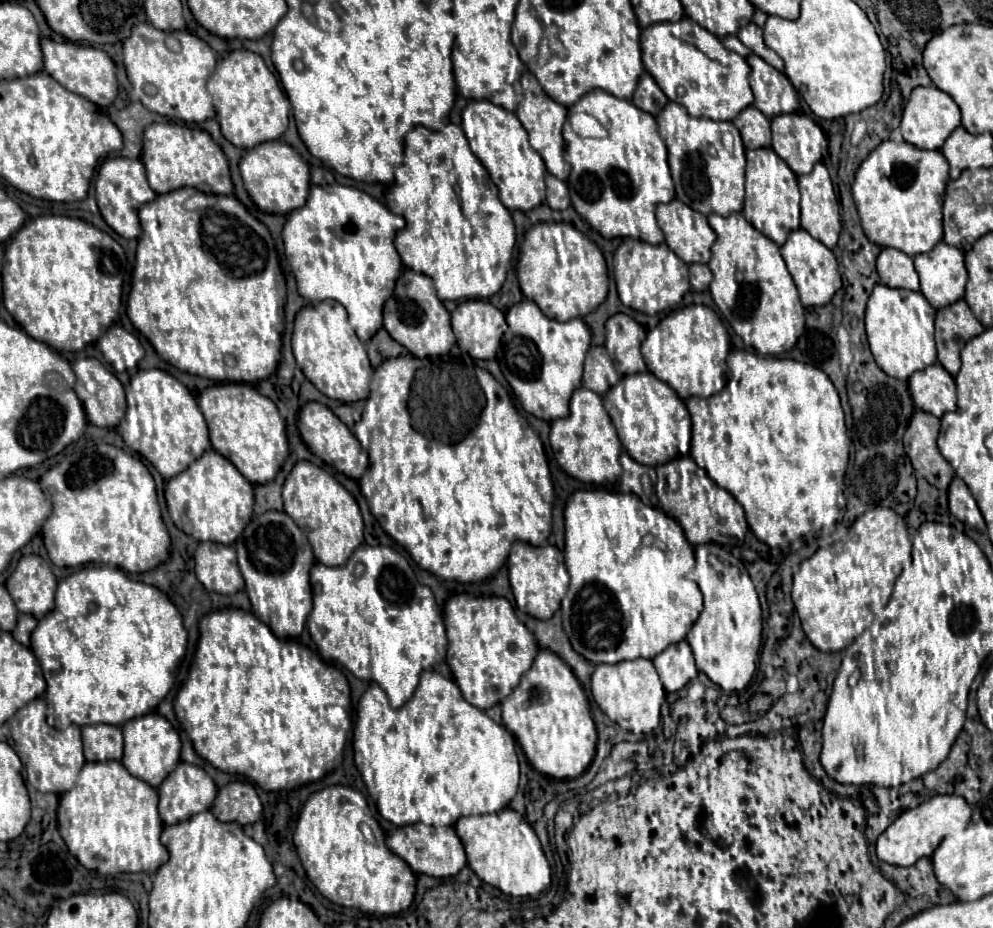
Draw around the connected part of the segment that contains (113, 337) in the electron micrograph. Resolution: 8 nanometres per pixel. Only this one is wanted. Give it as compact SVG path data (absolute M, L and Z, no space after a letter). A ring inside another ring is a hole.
M122 326L108 328L98 340L98 348L115 372L124 372L136 367L144 357L139 340L130 332L126 332Z

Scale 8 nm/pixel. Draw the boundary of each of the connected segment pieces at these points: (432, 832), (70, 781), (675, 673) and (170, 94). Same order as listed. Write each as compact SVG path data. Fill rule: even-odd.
M410 824L396 826L397 828L388 834L386 846L402 858L416 874L426 874L434 878L448 878L456 876L466 866L466 854L460 838L456 836L454 826L426 826L426 824Z
M36 698L24 708L20 708L12 718L10 718L10 732L14 740L14 748L20 756L20 760L26 766L26 776L28 782L40 790L40 792L54 792L54 794L64 794L70 788L74 788L78 774L84 766L84 754L82 754L81 728L72 724L68 730L56 732L48 726L46 722L46 702L44 698Z
M686 640L668 646L652 662L654 662L656 670L658 670L660 682L664 684L666 692L678 692L692 678L698 676L698 668L694 664L694 656L692 656L692 650L690 650Z
M140 22L132 28L130 38L124 40L122 52L128 80L148 110L184 122L204 122L216 116L206 90L206 82L216 66L216 54L204 40L186 30L162 32L148 22Z

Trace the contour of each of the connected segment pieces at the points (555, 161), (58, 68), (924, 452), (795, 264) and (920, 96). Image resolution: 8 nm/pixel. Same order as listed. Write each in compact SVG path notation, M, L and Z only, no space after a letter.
M524 72L522 74L522 88L524 88L524 100L520 102L518 110L516 110L516 116L518 120L522 122L524 130L528 132L530 136L530 144L532 148L542 156L544 164L546 164L546 170L552 174L552 176L558 176L560 180L566 180L568 174L570 174L570 164L564 160L564 140L562 140L562 126L568 118L568 108L554 102L540 86L540 82L534 78L532 72Z
M42 38L42 52L44 52L44 70L66 90L84 96L92 104L98 104L102 110L118 96L118 82L116 82L116 66L110 56L94 46L74 44L74 42L54 42L50 38Z
M914 412L906 434L906 454L916 470L928 484L936 486L938 490L946 490L950 480L954 478L952 466L944 460L936 446L936 438L940 432L940 420L928 412Z
M800 228L800 230L790 232L790 236L788 236L786 244L782 244L780 252L788 266L790 276L794 278L802 306L826 306L832 300L832 296L836 294L836 290L842 288L842 278L840 278L838 262L836 262L834 254L822 242L812 238L806 230Z
M936 86L930 88L916 88L904 108L902 114L902 124L900 124L900 132L904 136L904 140L916 148L922 150L940 150L942 144L946 142L946 138L954 132L954 128L960 126L960 108L956 106L956 102L942 90L938 90Z

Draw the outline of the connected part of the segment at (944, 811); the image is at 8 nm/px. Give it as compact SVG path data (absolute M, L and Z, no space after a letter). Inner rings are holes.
M944 794L934 796L928 802L902 812L878 838L876 842L876 854L882 862L888 862L892 866L912 866L920 858L930 858L932 852L938 848L938 844L948 836L950 832L964 830L970 822L972 806L956 794Z

